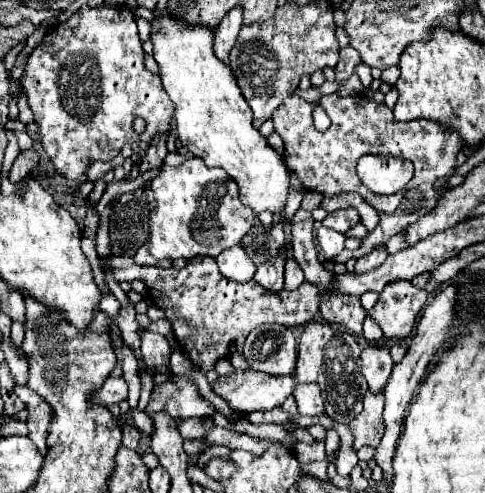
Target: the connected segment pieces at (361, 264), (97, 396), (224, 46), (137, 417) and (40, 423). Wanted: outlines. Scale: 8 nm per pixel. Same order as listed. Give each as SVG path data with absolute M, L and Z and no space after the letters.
M380 245L380 247L372 249L370 253L366 253L364 257L360 257L360 259L356 261L354 273L366 273L366 271L372 271L374 267L382 265L382 263L386 261L386 257L388 257L388 251L386 251L384 245Z
M108 377L102 385L102 389L98 389L92 395L92 401L100 403L100 405L114 405L120 403L128 397L128 383L124 381L124 377Z
M234 7L218 23L218 29L214 29L214 53L220 61L228 63L228 53L236 43L240 27L242 27L242 7Z
M138 407L134 408L131 412L131 418L134 425L140 429L141 432L151 435L154 431L154 425L151 418L148 418L144 411Z
M14 385L14 393L20 397L20 401L24 401L26 409L28 409L28 437L38 445L40 453L46 455L46 433L48 433L48 425L52 421L52 409L50 405L32 389L28 389L26 385Z

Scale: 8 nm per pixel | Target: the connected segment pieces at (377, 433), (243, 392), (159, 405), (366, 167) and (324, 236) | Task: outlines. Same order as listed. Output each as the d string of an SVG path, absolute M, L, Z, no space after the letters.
M368 391L364 397L364 411L350 423L350 429L354 433L354 449L360 447L378 447L384 423L382 423L382 409L384 409L384 393L372 393Z
M234 369L230 375L218 375L210 387L232 411L268 411L284 403L294 389L294 379Z
M170 379L162 385L156 385L146 413L152 415L158 411L166 411L174 419L210 417L214 413L212 405L200 397L196 383L190 379Z
M374 155L362 157L356 171L360 181L378 195L392 195L402 191L414 175L414 167L410 165L410 161Z
M320 227L320 229L316 231L316 237L318 237L318 245L320 245L320 249L322 249L322 255L324 255L326 259L338 255L338 253L344 249L344 241L346 241L344 233L338 233L338 231L328 229L328 227Z

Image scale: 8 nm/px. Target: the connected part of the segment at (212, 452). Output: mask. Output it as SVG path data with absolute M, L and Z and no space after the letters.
M210 447L206 453L200 455L200 459L198 459L198 467L204 469L206 461L210 461L210 459L214 459L214 457L226 457L228 453L230 453L228 447Z

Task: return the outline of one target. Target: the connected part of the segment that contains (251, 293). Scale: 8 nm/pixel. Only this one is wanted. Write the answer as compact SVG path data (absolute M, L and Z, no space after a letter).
M110 257L110 269L116 277L116 281L144 281L148 285L150 295L154 297L154 303L164 309L166 319L172 323L174 335L178 339L178 343L182 345L184 353L192 359L194 367L200 369L202 373L208 373L210 369L214 369L214 363L222 357L228 357L228 349L230 345L236 343L238 349L242 349L246 335L260 323L278 323L278 325L304 325L308 321L312 321L312 317L318 313L320 303L322 303L322 293L318 293L318 285L310 285L308 281L304 281L298 289L286 290L279 292L268 291L262 285L258 285L256 281L248 281L248 283L234 283L226 277L222 277L222 273L218 271L218 265L214 259L210 257L194 257L190 261L186 269L160 269L160 267L140 267L134 263L132 257Z

